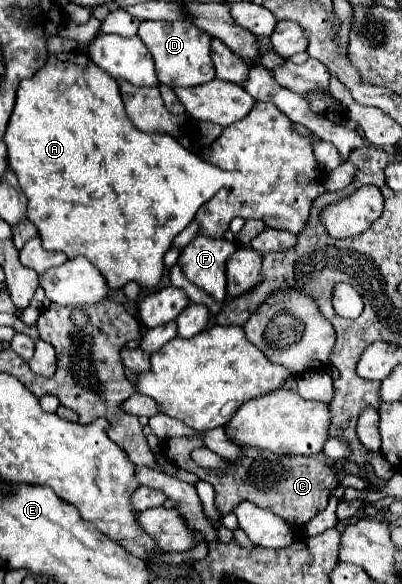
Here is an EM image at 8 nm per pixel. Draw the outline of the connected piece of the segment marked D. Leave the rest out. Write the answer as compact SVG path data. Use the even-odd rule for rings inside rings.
M142 21L136 33L148 47L156 77L168 87L194 87L214 79L214 61L212 61L212 37L204 31L198 31L190 21Z

